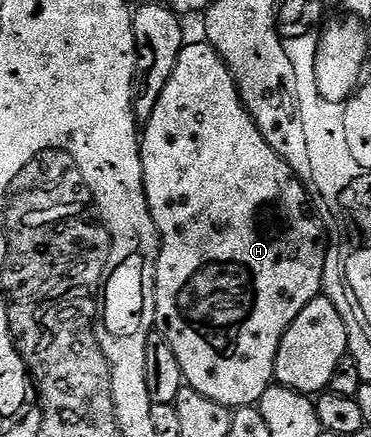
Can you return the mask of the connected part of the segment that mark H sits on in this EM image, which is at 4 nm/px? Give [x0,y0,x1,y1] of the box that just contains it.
[140,39,327,411]

